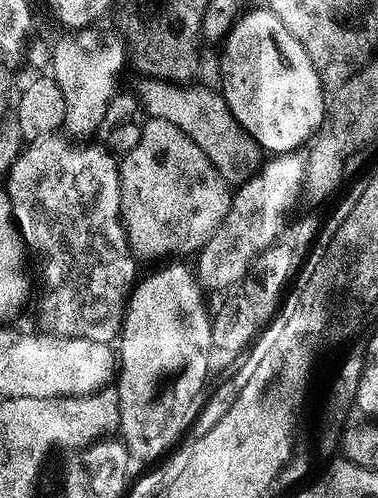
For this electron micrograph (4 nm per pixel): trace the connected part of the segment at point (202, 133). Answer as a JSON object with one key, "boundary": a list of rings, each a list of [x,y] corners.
{"boundary":[[[165,80],[145,81],[142,92],[138,94],[142,110],[147,117],[170,122],[182,129],[214,165],[215,170],[225,180],[243,181],[252,167],[259,161],[260,149],[245,131],[238,126],[237,119],[230,113],[222,92],[206,86],[171,86]]]}

